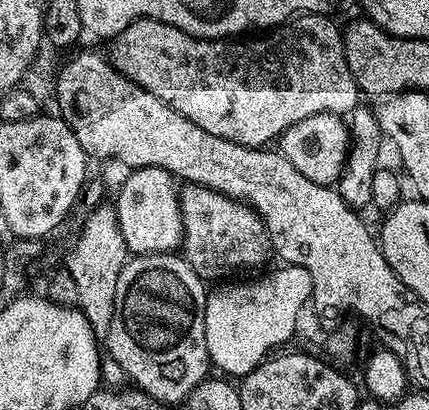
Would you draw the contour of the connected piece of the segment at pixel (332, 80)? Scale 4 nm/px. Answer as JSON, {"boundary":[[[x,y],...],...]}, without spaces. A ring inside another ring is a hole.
{"boundary":[[[324,16],[313,17],[309,22],[312,22],[309,26],[286,35],[281,42],[232,40],[225,44],[220,40],[195,38],[168,24],[145,20],[131,27],[132,38],[125,37],[113,45],[117,46],[110,53],[110,61],[122,76],[158,96],[162,104],[170,104],[174,112],[182,112],[198,128],[206,128],[206,132],[234,144],[264,148],[307,118],[319,114],[348,116],[361,105],[362,91],[346,60],[341,27]]]}

